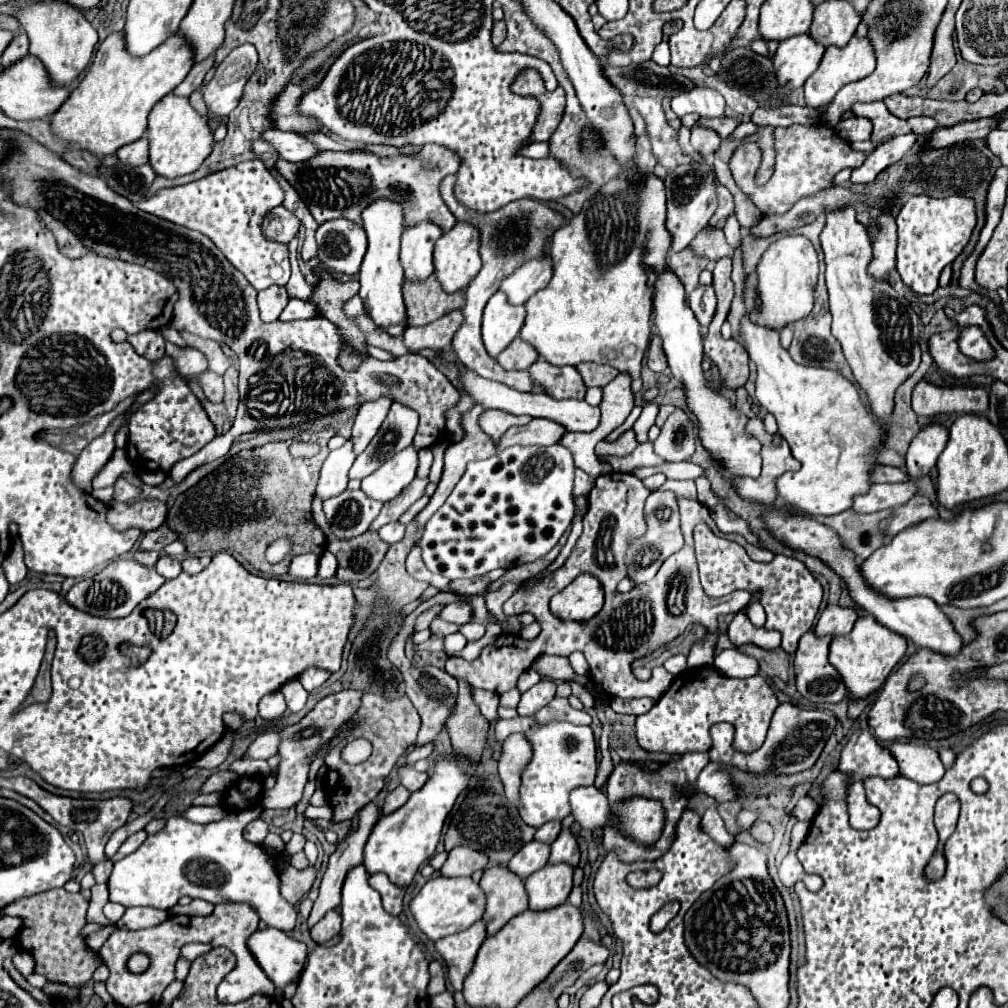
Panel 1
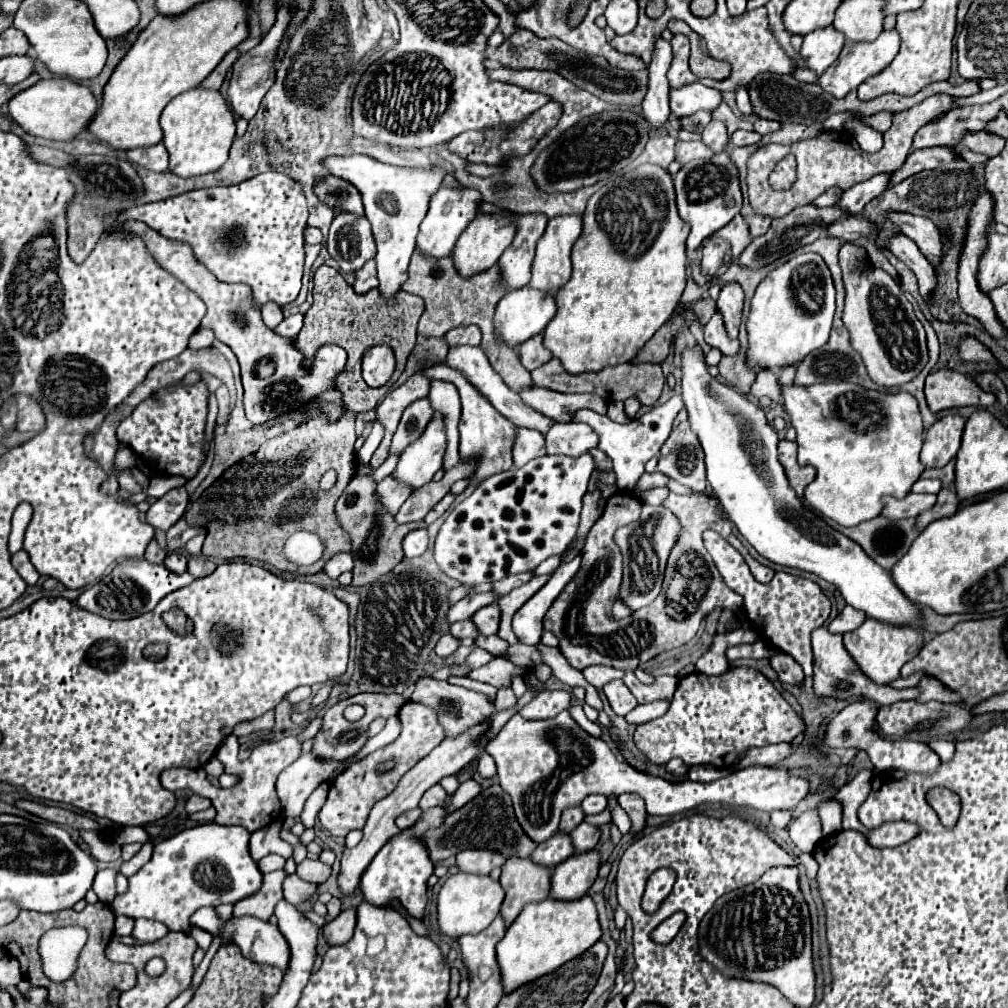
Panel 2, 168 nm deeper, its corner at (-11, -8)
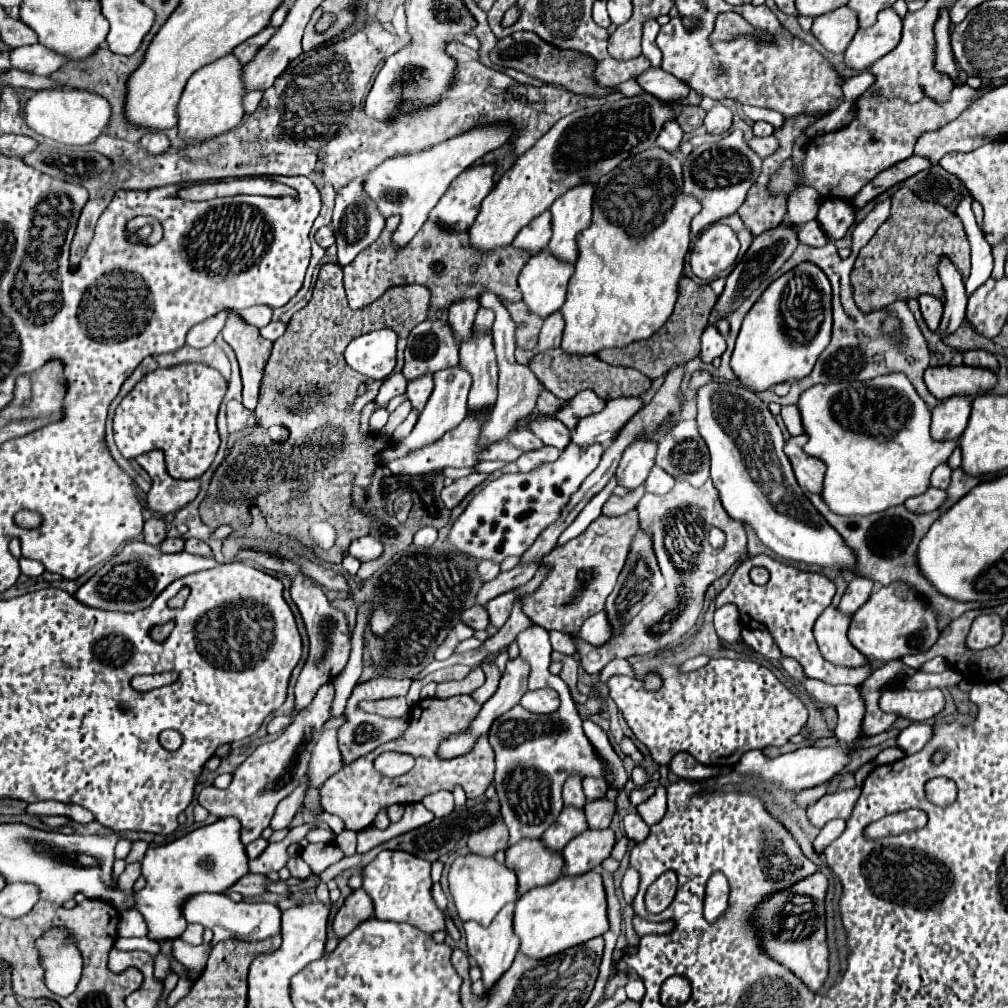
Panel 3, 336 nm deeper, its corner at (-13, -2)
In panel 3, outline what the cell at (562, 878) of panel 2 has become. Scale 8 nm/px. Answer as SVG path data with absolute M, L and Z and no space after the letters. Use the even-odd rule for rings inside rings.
M585 829L575 839L571 839L565 849L565 875L583 875L585 871L591 871L601 861L605 861L611 855L611 849L615 845L615 833L613 829Z

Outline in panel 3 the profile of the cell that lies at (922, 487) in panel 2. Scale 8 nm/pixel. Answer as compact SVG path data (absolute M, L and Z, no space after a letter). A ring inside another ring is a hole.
M947 463L939 465L933 475L931 475L931 487L937 487L937 489L947 489L949 487L949 481L951 481L951 467Z

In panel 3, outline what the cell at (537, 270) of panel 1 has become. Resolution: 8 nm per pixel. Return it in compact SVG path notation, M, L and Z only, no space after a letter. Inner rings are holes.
M579 183L567 189L551 205L553 237L551 237L549 247L565 263L577 261L577 255L579 255L577 235L579 231L587 229L591 223L593 193L595 193L593 183Z

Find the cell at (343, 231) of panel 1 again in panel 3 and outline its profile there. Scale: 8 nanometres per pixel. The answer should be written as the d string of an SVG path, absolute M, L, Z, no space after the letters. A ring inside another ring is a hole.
M365 175L357 177L353 181L349 181L345 187L339 189L337 199L335 199L335 211L333 211L333 231L337 237L337 255L339 255L339 265L349 265L357 253L361 253L365 247L369 247L383 231L385 227L385 217L379 213L375 201L369 199L369 195L365 195L363 189L365 183Z

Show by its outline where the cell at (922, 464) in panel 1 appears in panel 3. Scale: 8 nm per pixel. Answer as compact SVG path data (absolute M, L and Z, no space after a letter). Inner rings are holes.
M955 395L945 401L939 401L939 405L933 409L933 421L931 421L933 439L947 441L961 437L967 427L969 413L971 413L971 401L965 395Z

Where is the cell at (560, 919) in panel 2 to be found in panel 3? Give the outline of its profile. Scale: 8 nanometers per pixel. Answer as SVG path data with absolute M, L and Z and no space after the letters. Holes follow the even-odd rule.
M587 871L575 877L561 875L549 885L529 889L515 905L515 933L521 939L519 951L535 959L545 959L569 947L581 945L591 937L603 935L607 929L605 887L597 871Z

